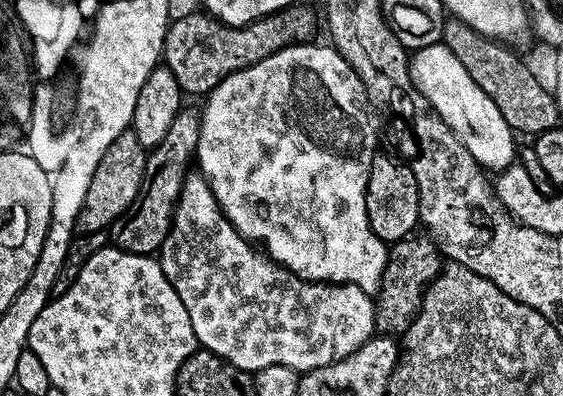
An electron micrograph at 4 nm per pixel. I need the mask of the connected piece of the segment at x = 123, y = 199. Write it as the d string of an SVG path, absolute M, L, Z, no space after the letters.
M131 129L122 132L114 141L114 145L110 145L110 149L102 153L102 161L98 161L94 177L90 177L90 189L86 189L86 201L82 201L82 209L76 218L76 231L79 234L107 232L112 222L122 213L126 213L134 197L138 197L147 160L148 151Z

